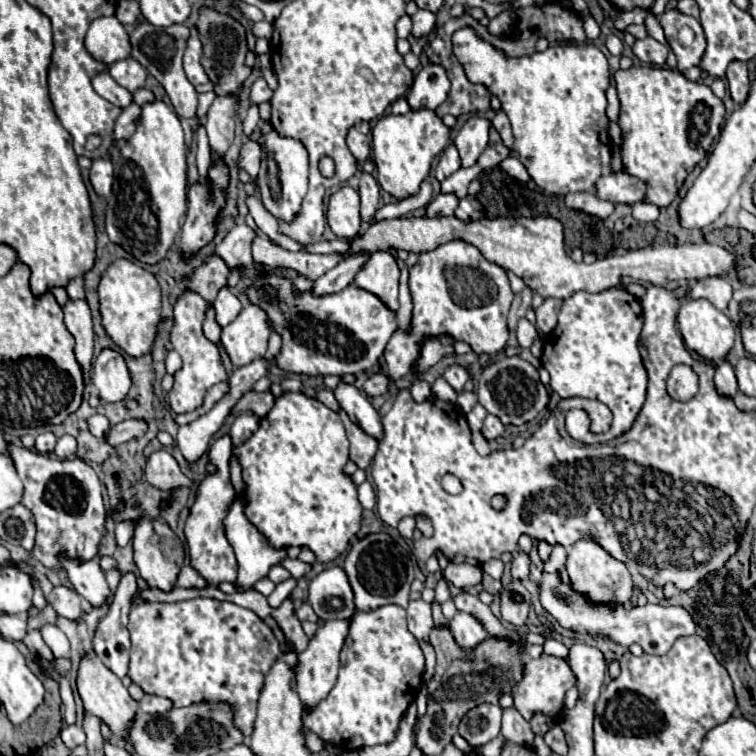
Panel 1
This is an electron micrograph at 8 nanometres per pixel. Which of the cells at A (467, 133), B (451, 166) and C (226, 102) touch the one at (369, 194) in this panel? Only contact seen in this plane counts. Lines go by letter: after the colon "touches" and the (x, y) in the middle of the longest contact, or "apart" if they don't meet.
A: apart
B: apart
C: apart

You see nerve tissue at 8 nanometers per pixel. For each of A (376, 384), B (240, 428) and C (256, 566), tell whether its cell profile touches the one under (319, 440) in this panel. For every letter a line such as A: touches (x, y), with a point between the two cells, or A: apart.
A: apart
B: touches (250, 435)
C: touches (257, 528)

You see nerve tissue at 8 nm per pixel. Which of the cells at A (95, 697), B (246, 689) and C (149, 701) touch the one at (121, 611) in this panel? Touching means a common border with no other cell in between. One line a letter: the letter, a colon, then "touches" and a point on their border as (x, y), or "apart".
A: touches (107, 666)
B: touches (129, 637)
C: apart

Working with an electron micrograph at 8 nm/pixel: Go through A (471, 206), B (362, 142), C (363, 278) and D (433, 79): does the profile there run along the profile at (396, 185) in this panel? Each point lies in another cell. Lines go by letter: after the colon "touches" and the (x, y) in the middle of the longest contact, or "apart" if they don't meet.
A: apart
B: touches (370, 146)
C: apart
D: touches (423, 107)

